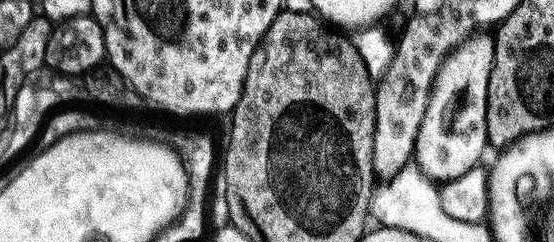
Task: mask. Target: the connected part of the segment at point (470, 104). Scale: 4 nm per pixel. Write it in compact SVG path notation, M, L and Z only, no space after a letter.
M478 30L461 40L442 59L434 85L430 88L430 97L426 100L412 157L413 163L428 179L435 182L455 180L460 178L460 174L483 163L482 155L488 149L486 111L493 57L493 35L489 31Z

